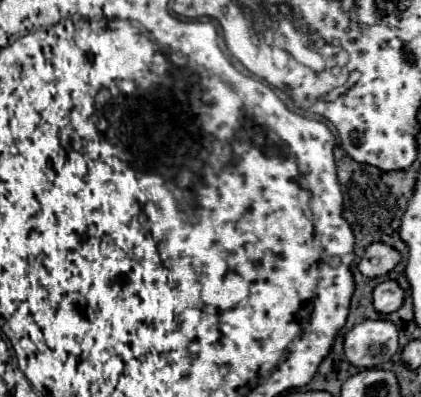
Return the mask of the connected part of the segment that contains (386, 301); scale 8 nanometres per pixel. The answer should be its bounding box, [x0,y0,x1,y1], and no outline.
[372,281,404,313]

